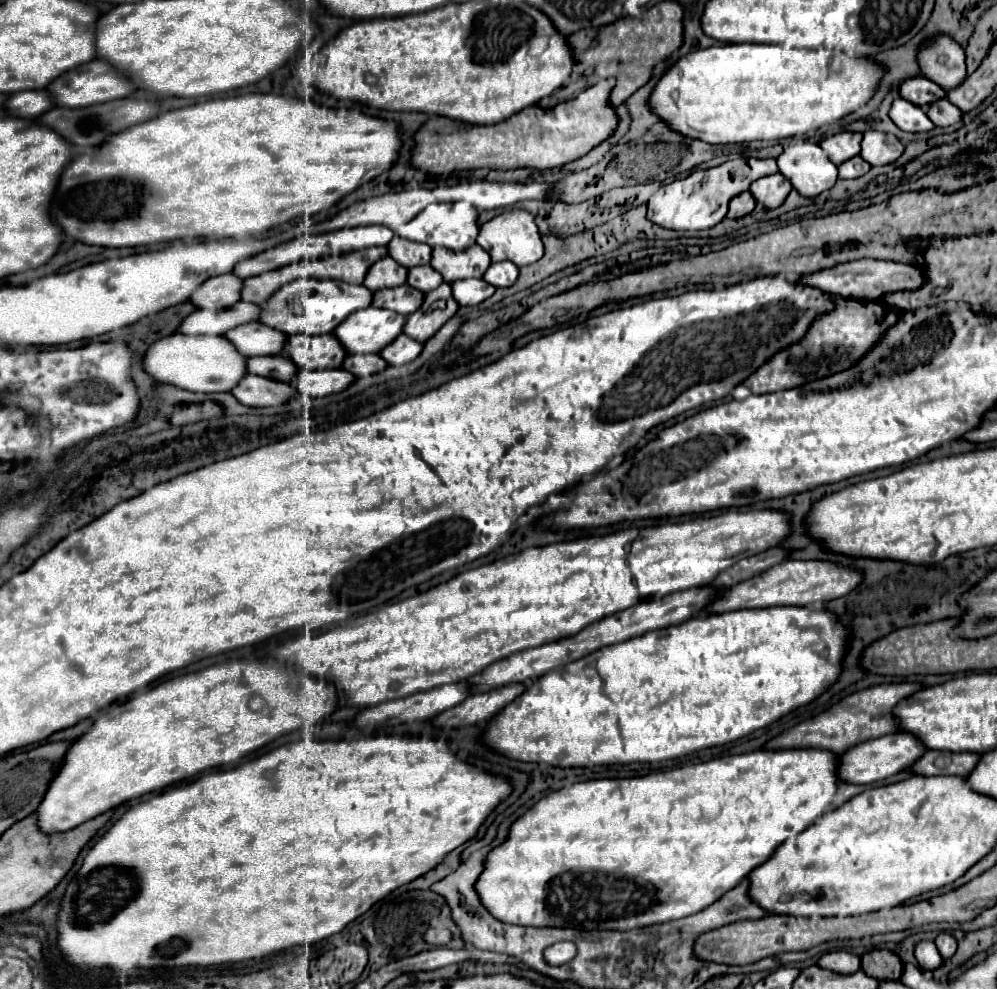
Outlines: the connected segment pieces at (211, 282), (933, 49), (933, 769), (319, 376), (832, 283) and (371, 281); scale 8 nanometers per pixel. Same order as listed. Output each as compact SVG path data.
M234 273L210 277L196 289L190 297L190 301L198 309L224 309L232 307L236 301L240 301L240 285L242 279L238 279Z
M936 33L920 43L916 55L920 75L938 83L942 89L960 85L966 77L964 49L946 33Z
M926 751L918 761L908 769L914 775L932 777L932 775L956 775L966 777L978 763L980 755L976 753L948 753L948 751Z
M300 369L292 381L292 387L298 393L306 393L310 397L326 397L344 391L352 381L354 375L344 369L326 369L326 371Z
M858 259L850 263L842 263L832 269L822 269L812 275L800 275L800 285L810 285L816 289L824 289L826 293L840 295L844 299L856 299L856 301L868 301L868 299L880 299L884 293L890 291L904 291L914 289L924 283L924 275L918 267L910 267L906 263L896 261L880 261L880 259Z
M384 255L378 259L370 269L364 279L364 285L370 291L376 289L386 289L386 287L396 287L406 283L406 267L400 267L390 255Z

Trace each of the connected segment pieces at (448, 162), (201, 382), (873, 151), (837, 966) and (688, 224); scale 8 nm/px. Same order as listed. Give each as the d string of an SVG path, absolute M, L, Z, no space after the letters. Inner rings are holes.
M600 81L588 89L584 89L576 99L564 101L552 109L540 109L536 105L522 109L520 113L512 115L510 119L496 123L496 125L468 125L460 121L452 121L446 117L430 117L414 135L414 147L410 151L410 167L424 171L428 175L442 175L452 171L470 171L470 169L554 169L570 163L582 155L586 155L592 147L600 141L608 139L616 129L616 115L614 109L608 105L608 89L612 81Z
M174 333L154 341L144 359L142 369L164 385L174 385L186 391L200 391L200 393L216 393L216 391L230 391L238 385L240 377L246 375L246 357L236 353L236 347L226 337L206 337L206 335L182 335Z
M872 129L864 131L860 157L868 161L870 165L882 167L882 165L894 163L902 153L904 153L904 145L892 133L882 133L882 131L872 131Z
M832 951L820 957L818 965L822 969L830 969L834 973L856 973L862 969L860 965L860 957L848 951Z
M740 157L734 161L726 161L718 167L694 171L686 179L672 181L668 185L662 185L648 201L648 219L656 221L656 225L666 229L680 229L680 231L700 231L710 229L718 225L726 211L732 197L748 191L750 183L776 173L776 161L774 159L752 159L752 157ZM726 181L740 181L740 183L726 183Z

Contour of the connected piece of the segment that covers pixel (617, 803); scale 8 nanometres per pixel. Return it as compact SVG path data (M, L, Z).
M784 749L784 751L752 751L746 755L730 755L722 759L714 759L708 763L686 765L672 771L650 773L644 777L632 779L596 779L584 781L560 791L554 791L542 797L536 805L532 805L522 817L518 817L508 831L508 837L502 845L494 847L484 863L484 871L474 883L480 903L488 909L488 913L510 925L524 927L572 927L572 929L614 929L614 931L630 931L638 927L658 925L674 919L682 919L694 915L712 901L718 901L728 889L736 887L752 869L768 861L768 857L776 851L780 843L788 837L802 833L808 825L812 825L832 803L836 793L836 777L832 777L832 769L836 769L836 755L820 749Z

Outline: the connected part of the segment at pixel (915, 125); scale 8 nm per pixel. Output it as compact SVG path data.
M894 99L888 115L896 127L900 127L902 131L908 131L908 133L922 133L922 131L934 129L934 123L928 119L924 109L912 105L910 101L904 101L904 99Z

